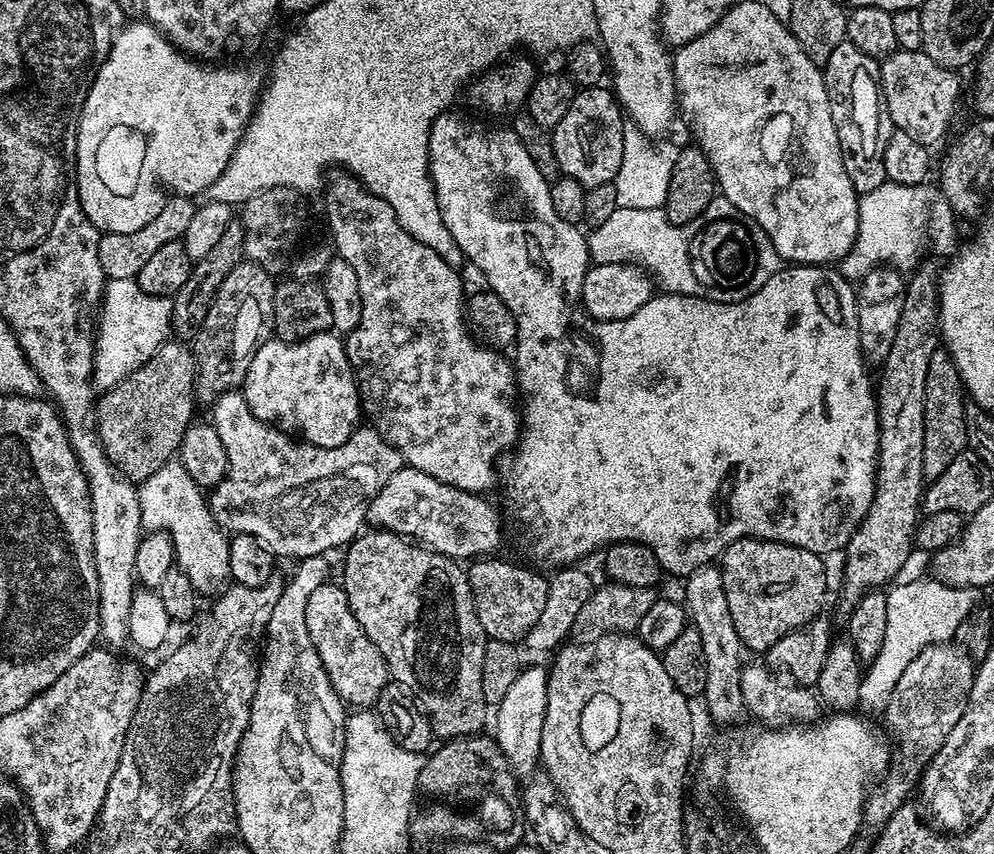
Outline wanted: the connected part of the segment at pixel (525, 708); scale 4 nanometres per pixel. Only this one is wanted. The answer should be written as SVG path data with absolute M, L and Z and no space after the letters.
M521 667L518 678L510 685L506 698L495 709L494 739L503 750L506 759L517 773L532 774L541 763L540 747L542 746L542 726L546 718L546 702L548 701L548 668Z

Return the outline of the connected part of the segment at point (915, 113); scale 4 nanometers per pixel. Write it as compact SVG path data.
M897 50L892 55L885 57L880 64L880 91L884 97L884 107L889 120L899 131L914 134L924 144L935 145L935 140L940 140L948 132L948 123L956 112L956 99L960 96L960 80L951 68L944 68L934 62L923 50L908 52Z

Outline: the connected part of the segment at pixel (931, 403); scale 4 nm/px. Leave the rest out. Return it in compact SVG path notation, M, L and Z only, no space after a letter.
M937 350L934 358L930 358L930 370L926 372L926 438L922 450L922 466L929 481L936 480L938 474L942 474L942 470L946 470L950 462L954 462L958 453L969 447L964 400L966 401L964 384L951 356L947 351Z

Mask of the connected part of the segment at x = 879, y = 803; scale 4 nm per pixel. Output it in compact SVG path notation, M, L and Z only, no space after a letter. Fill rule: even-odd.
M956 642L931 644L910 666L906 666L906 674L898 678L898 686L894 686L892 697L886 705L888 724L896 735L894 748L894 763L883 777L884 788L873 787L867 793L864 802L864 824L872 830L883 828L884 823L891 818L894 810L909 803L911 794L919 785L922 773L929 760L946 742L950 730L958 726L958 720L968 709L970 690L976 681L977 661L968 657L964 648L959 648Z

